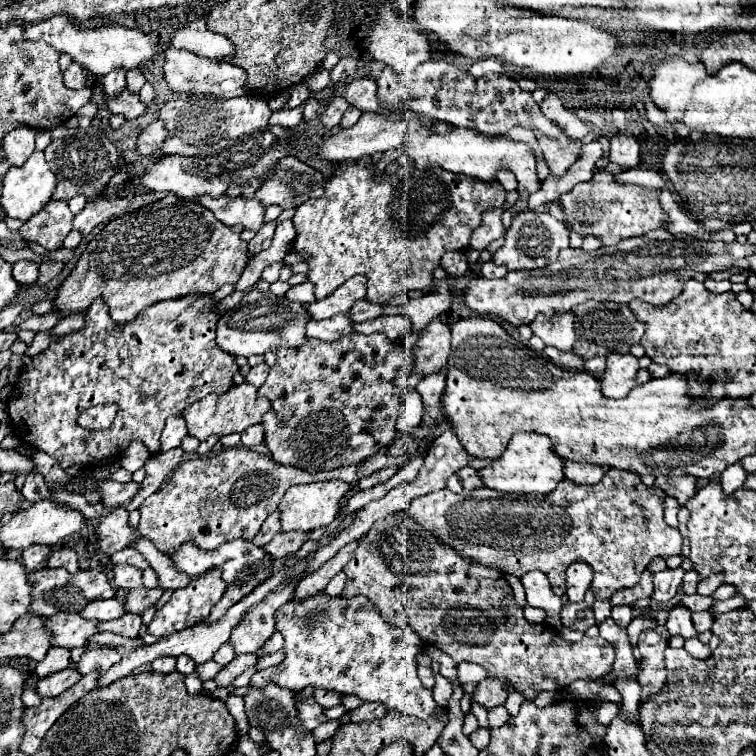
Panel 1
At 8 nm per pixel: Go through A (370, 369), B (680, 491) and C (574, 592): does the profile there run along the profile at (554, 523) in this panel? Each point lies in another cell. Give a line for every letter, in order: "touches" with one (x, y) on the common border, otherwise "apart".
A: apart
B: touches (661, 489)
C: touches (570, 565)

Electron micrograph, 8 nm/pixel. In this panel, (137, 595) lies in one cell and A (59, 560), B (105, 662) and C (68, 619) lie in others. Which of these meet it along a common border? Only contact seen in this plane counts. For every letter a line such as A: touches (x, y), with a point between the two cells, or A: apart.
A: apart
B: apart
C: apart

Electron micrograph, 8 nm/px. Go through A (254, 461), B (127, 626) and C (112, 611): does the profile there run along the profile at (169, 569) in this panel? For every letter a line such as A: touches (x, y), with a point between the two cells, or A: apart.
A: touches (154, 545)
B: apart
C: apart

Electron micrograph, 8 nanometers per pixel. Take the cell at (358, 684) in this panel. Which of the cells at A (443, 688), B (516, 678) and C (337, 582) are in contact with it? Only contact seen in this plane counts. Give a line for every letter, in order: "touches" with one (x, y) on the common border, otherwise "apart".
A: touches (433, 698)
B: touches (382, 616)
C: touches (330, 595)

